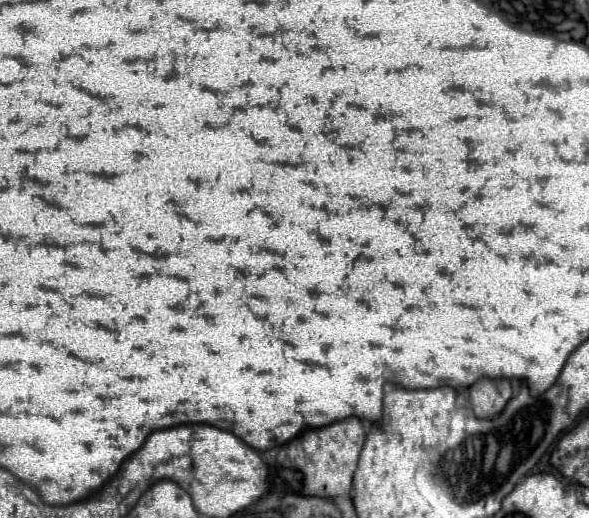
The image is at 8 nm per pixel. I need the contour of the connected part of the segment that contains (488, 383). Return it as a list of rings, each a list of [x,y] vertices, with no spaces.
[[[481,377],[467,391],[469,391],[469,403],[475,415],[481,419],[501,413],[513,395],[509,379],[489,379],[489,377]]]

